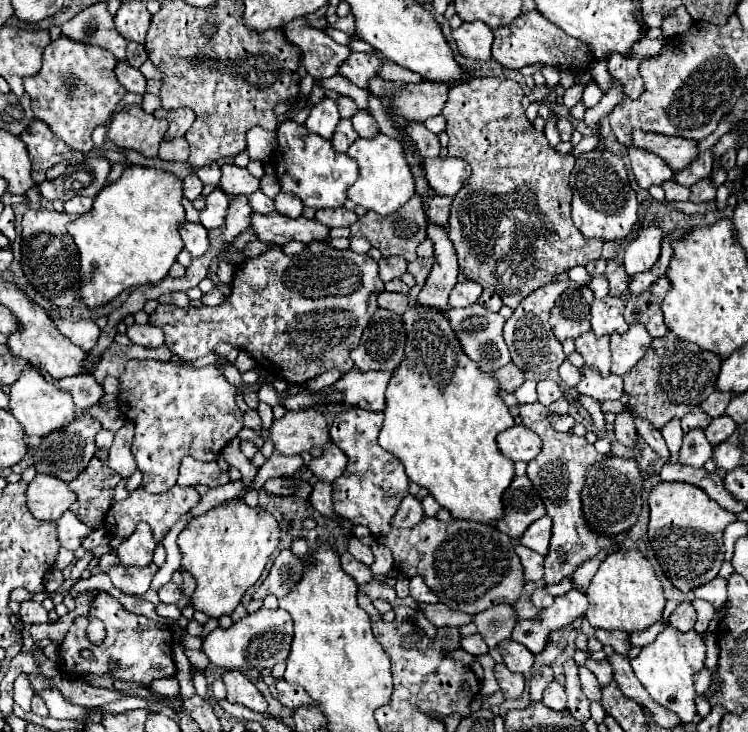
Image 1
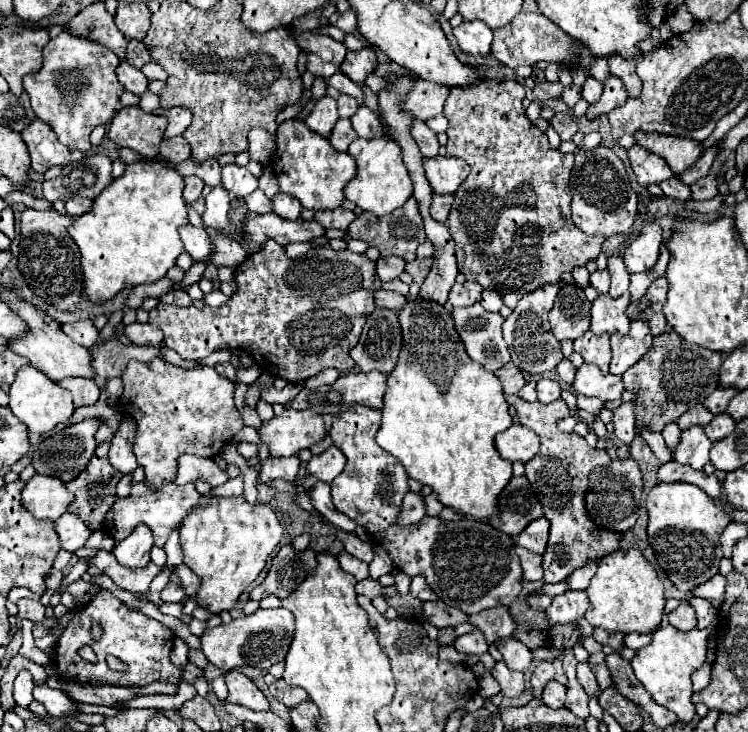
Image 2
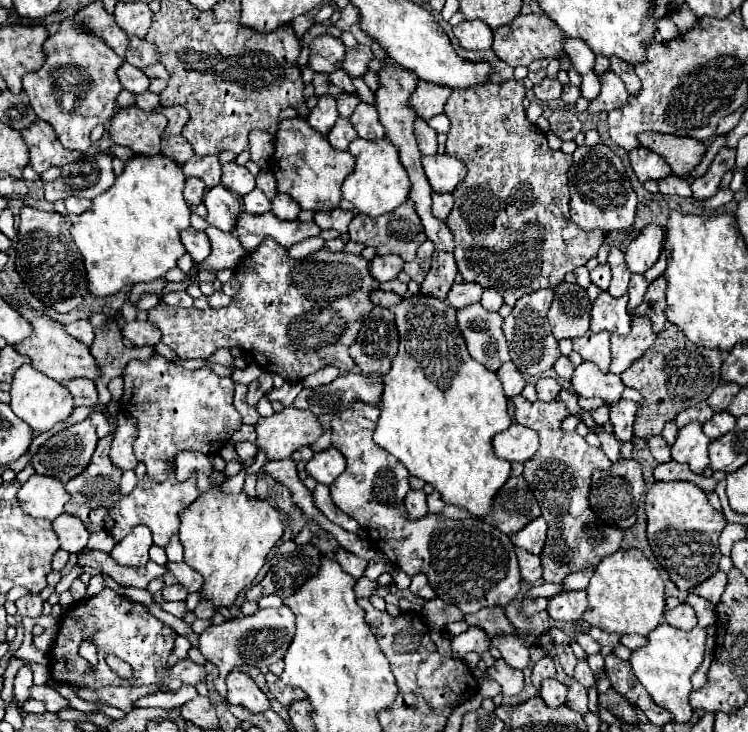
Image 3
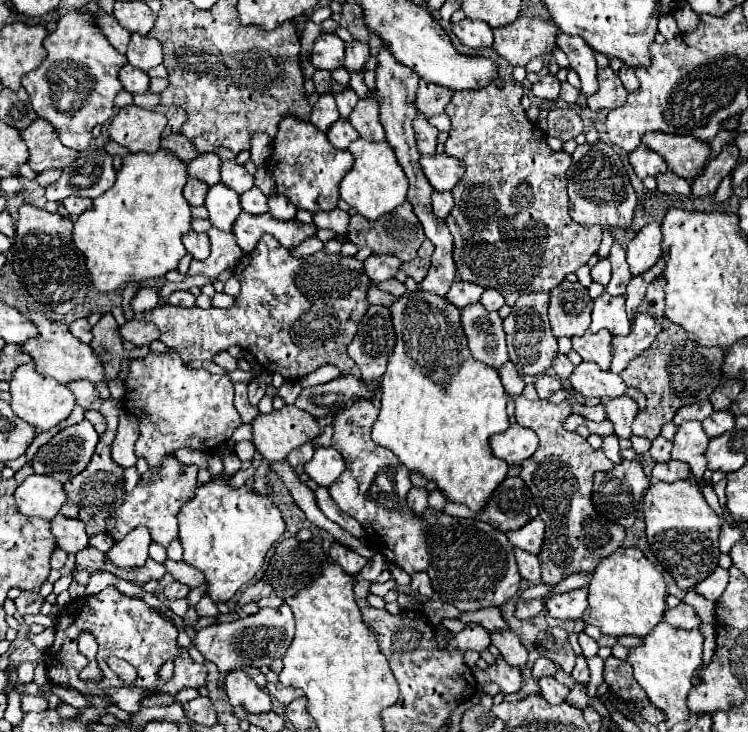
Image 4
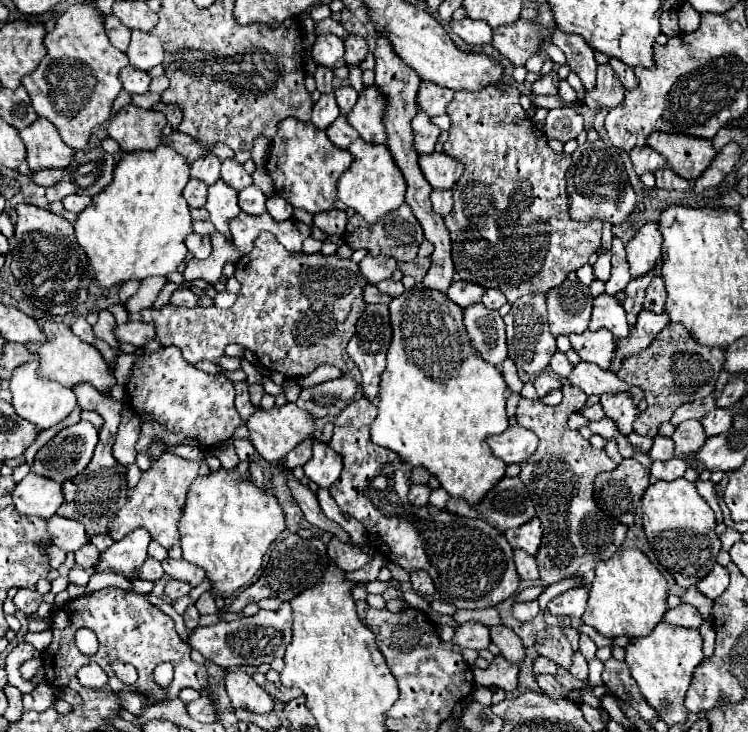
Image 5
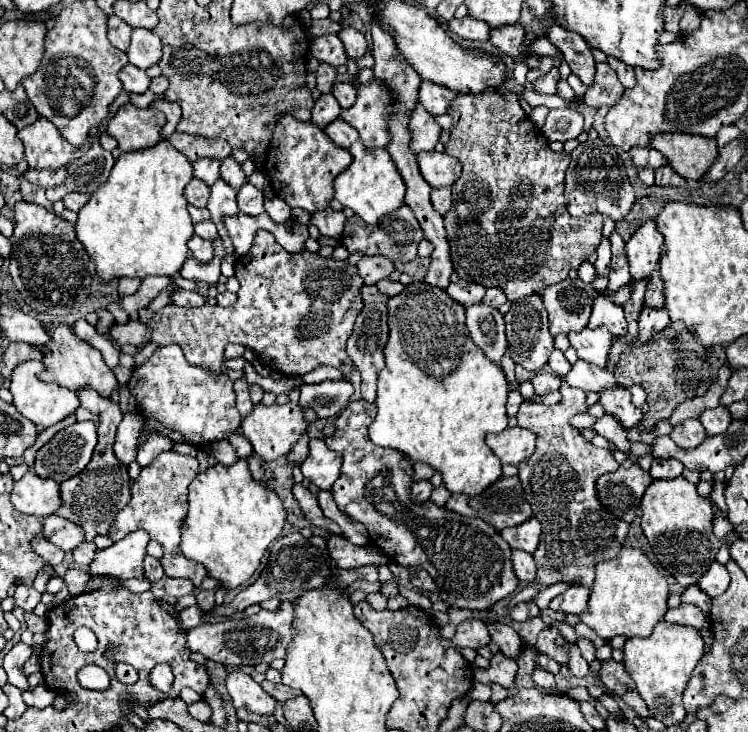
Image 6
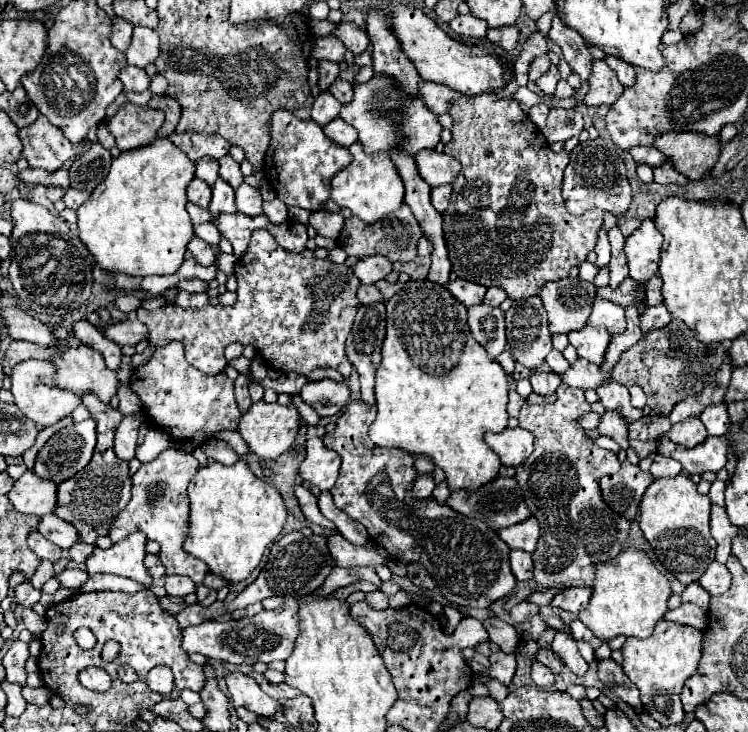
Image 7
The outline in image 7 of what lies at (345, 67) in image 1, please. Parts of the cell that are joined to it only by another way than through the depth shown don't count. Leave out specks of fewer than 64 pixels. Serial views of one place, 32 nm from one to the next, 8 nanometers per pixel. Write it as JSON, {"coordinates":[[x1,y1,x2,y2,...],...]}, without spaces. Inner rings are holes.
{"coordinates":[[340,22,336,32,334,32,336,38,340,38,344,42,344,46,356,56,356,54,362,54,366,48,368,48,368,34,364,30,360,30,356,24,352,22]]}

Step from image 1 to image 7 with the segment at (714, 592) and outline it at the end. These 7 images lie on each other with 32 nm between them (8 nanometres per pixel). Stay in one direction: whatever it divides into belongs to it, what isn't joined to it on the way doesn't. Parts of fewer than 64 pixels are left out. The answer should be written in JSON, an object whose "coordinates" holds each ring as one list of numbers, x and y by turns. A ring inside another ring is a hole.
{"coordinates":[[716,560,708,566,708,570,706,570,706,572,702,574,702,578,698,580,698,584,700,584,702,588,706,588,706,592,708,592,710,596,720,596,720,594,724,594,724,592,730,588,730,582,732,582,732,576,730,576,728,568,726,568,724,564,716,562]]}

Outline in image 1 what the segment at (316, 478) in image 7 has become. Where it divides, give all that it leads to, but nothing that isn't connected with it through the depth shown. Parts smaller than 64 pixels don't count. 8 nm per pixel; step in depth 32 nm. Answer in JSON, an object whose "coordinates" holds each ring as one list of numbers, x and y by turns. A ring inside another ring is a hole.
{"coordinates":[[330,444,328,448,324,448,322,456,314,458,308,468,312,470,312,474,318,478,318,480,324,480,324,482,334,482,338,476,342,476,342,472,346,470,346,462,348,458,344,456,344,452,336,446,336,444]]}

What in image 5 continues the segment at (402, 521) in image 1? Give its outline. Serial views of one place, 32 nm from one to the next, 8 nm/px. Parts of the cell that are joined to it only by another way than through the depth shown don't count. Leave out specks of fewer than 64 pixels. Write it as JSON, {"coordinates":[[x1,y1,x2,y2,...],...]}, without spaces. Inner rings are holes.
{"coordinates":[[412,486,410,492,408,492,408,500,416,508,428,506,428,496,430,496,430,488,428,486]]}

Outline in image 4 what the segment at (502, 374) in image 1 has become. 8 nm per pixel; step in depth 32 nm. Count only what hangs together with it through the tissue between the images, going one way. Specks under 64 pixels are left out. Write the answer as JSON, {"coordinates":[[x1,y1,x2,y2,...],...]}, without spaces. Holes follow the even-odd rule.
{"coordinates":[[510,360,498,370,498,374,500,374,502,384,504,384,504,388,506,388,506,392,508,392,510,396,518,396,518,394,522,394,522,390,524,390,526,384,524,384,522,376,518,374,516,366,514,366]]}

